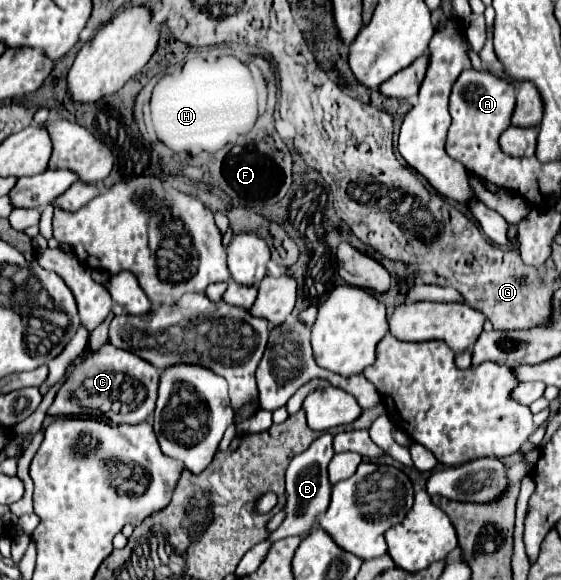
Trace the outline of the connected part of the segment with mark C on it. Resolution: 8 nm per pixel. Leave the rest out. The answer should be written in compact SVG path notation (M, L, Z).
M109 342L99 350L77 356L67 368L67 380L57 390L49 416L101 418L109 424L141 424L155 410L159 372L137 354L119 350Z

